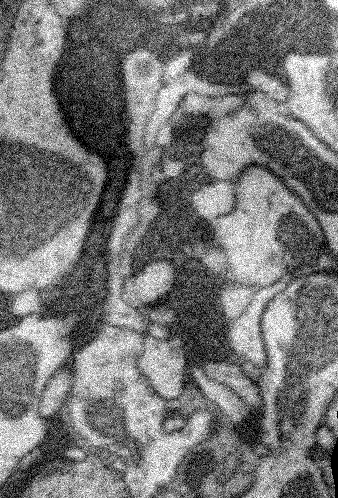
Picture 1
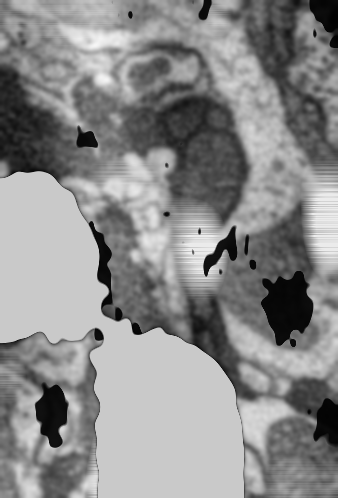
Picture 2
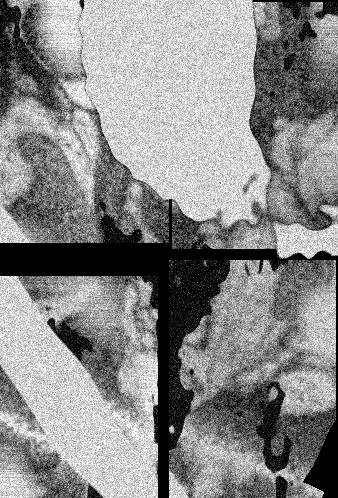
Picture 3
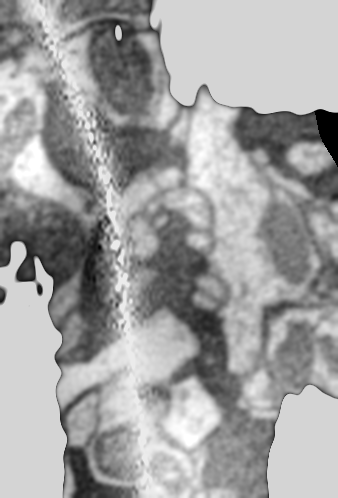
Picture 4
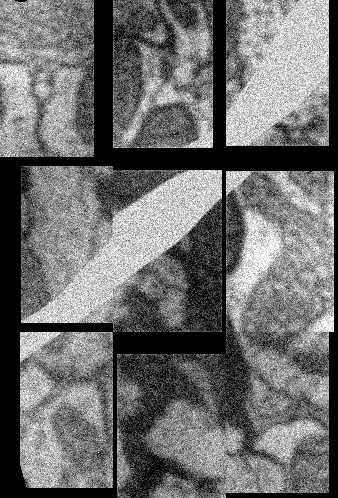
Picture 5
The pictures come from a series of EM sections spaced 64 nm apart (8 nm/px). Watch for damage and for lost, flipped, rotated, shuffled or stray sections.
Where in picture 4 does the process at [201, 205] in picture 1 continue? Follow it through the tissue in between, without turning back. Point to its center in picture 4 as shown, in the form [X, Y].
[201, 242]

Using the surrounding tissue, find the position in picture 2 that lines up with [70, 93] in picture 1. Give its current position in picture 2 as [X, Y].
[232, 178]

